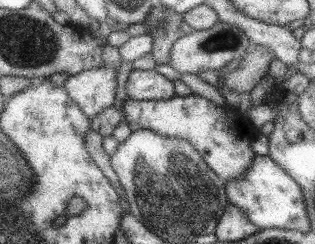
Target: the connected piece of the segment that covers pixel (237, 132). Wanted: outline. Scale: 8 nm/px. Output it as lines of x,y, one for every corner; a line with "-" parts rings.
190,93
188,96
173,96
163,100
134,100
128,98
122,104
124,121
131,133
149,129
162,137
181,139
191,143
203,158
203,162
224,181
233,181
245,173
256,157
250,143
258,135
257,128
242,111
229,105
217,105
204,97

